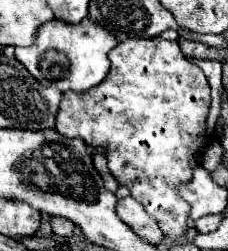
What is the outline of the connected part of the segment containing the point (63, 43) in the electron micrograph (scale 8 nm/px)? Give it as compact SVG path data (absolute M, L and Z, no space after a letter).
M88 16L78 24L68 24L62 20L50 20L36 32L36 40L28 48L16 48L16 58L26 66L26 70L44 86L58 86L62 92L76 90L84 92L98 86L110 70L108 52L118 44L118 40L104 30L100 24L92 22Z

